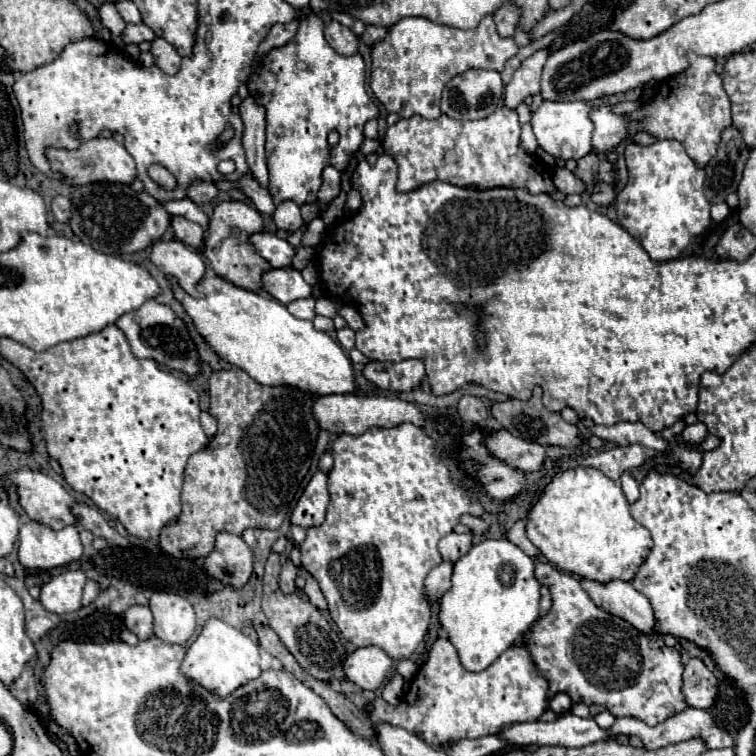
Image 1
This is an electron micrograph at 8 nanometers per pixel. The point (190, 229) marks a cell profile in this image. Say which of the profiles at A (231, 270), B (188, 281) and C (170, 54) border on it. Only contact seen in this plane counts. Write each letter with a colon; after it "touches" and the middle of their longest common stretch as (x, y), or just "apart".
A: touches (204, 236)
B: touches (185, 243)
C: apart

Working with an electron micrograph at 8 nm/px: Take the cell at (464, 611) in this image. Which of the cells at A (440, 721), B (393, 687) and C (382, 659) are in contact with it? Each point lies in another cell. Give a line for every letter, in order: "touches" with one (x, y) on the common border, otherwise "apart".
A: touches (475, 671)
B: apart
C: apart

